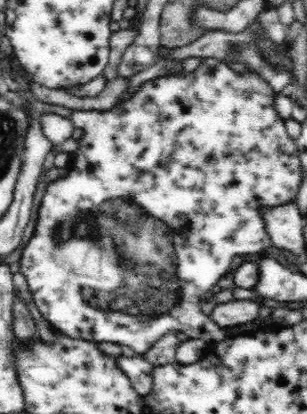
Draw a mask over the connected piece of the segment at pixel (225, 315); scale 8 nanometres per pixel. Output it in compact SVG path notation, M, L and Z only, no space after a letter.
M235 299L227 303L218 303L211 317L220 328L233 328L258 319L258 310L261 306L261 300Z

